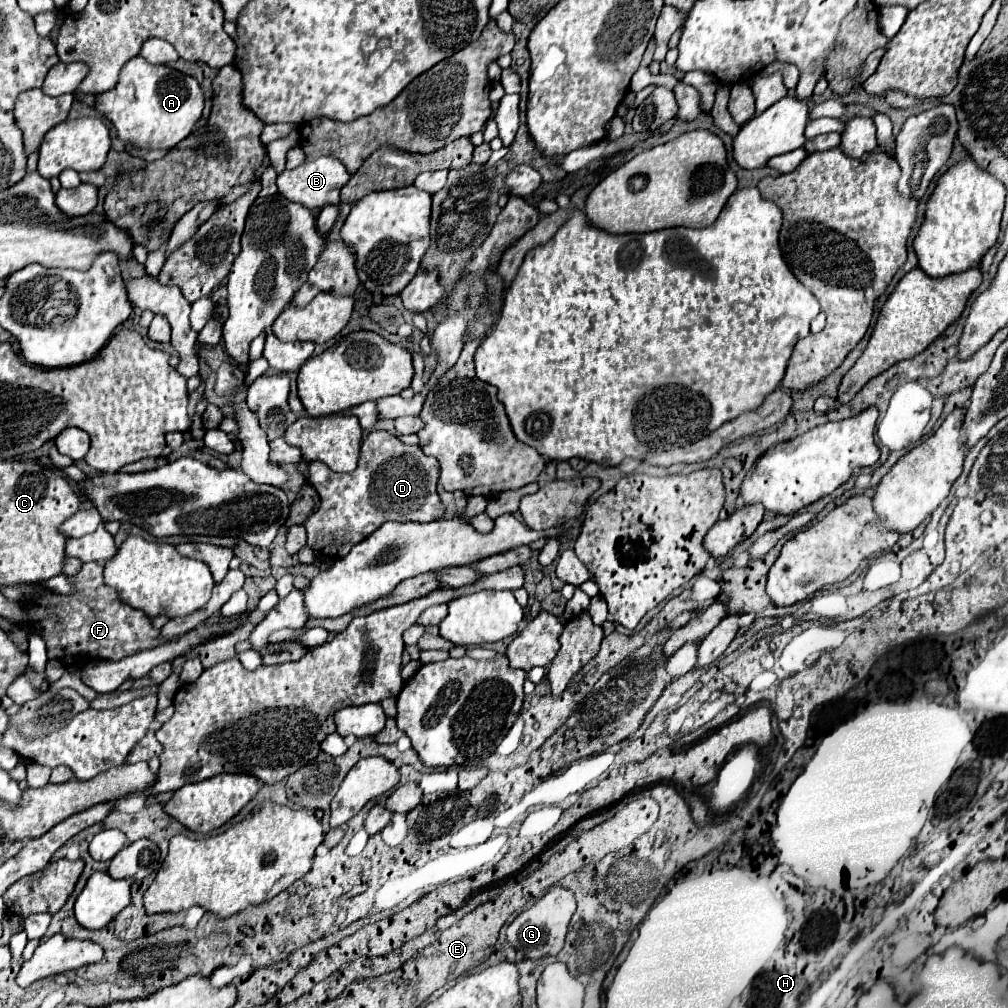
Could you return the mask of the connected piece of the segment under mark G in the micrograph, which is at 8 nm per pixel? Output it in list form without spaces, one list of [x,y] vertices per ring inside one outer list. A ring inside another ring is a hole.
[[[552,887],[534,907],[522,911],[506,929],[506,939],[508,943],[524,957],[524,959],[532,959],[538,961],[546,955],[558,955],[564,939],[566,939],[566,927],[572,919],[572,913],[576,911],[576,901],[574,895],[564,889],[564,887]]]

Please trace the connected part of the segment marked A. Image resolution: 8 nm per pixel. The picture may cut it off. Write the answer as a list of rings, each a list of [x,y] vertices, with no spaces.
[[[138,55],[122,67],[116,89],[96,95],[96,109],[116,127],[118,139],[124,145],[138,151],[172,149],[190,135],[202,117],[204,95],[194,77],[166,65],[152,65]]]

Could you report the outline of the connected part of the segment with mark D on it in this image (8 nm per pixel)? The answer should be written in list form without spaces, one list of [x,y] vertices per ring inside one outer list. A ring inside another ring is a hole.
[[[372,431],[362,447],[360,447],[360,459],[358,467],[352,473],[336,473],[328,469],[322,461],[314,461],[308,465],[308,481],[316,487],[320,495],[320,507],[318,511],[304,523],[308,531],[308,545],[314,547],[316,555],[328,555],[332,559],[344,557],[354,545],[364,541],[378,525],[386,521],[434,521],[440,519],[444,513],[444,505],[436,493],[440,467],[434,457],[428,457],[422,453],[420,447],[412,447],[402,443],[398,437],[390,435],[388,431]]]

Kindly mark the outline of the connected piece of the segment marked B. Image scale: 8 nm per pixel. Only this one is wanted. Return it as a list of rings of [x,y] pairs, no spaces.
[[[318,157],[314,161],[304,161],[296,169],[284,169],[278,179],[278,191],[294,203],[300,203],[308,209],[322,209],[324,205],[338,205],[340,203],[340,189],[348,183],[350,173],[344,169],[344,165],[334,157]]]

